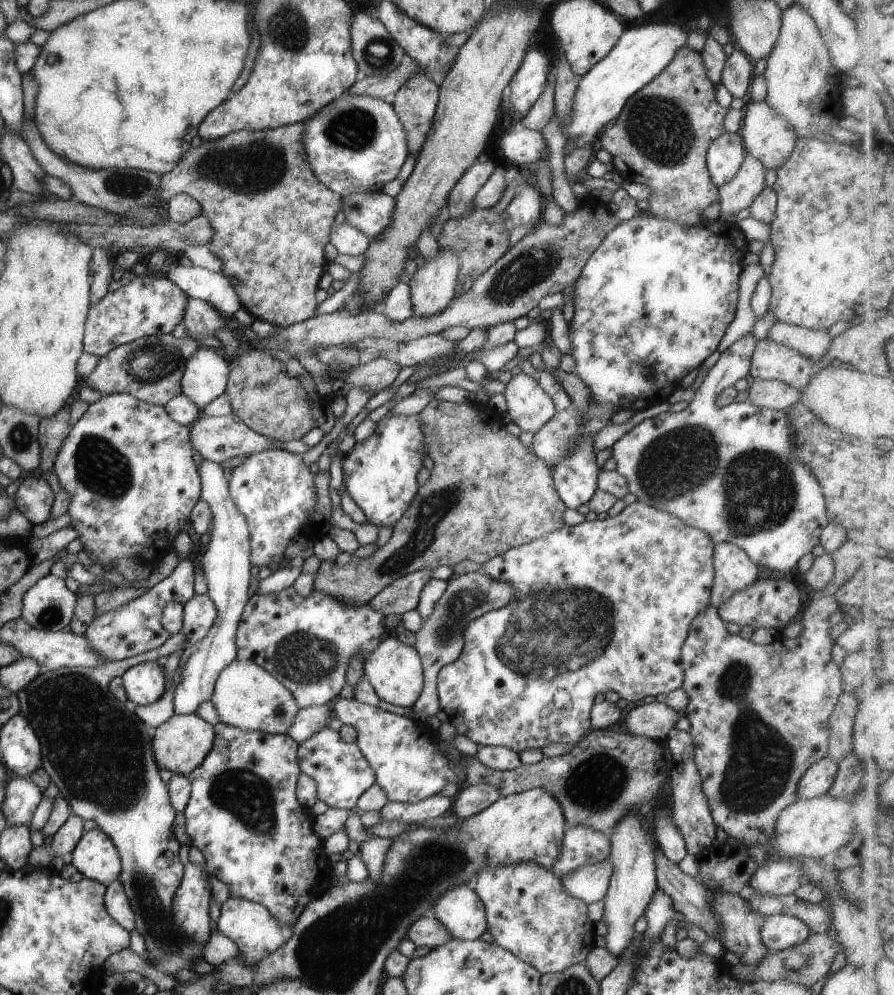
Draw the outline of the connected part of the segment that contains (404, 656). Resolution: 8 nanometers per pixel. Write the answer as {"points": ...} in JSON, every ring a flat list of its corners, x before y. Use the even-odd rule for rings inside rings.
{"points":[[384,637,363,661,364,677,377,696,393,706,411,706,422,691,422,662,415,647,401,644,397,638]]}

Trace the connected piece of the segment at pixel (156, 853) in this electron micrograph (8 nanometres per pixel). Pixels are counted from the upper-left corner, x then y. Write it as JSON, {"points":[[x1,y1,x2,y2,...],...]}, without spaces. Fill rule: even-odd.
{"points":[[177,632,176,634,169,636,161,646,147,650,147,652,141,652,133,656,123,658,121,660,113,660,111,662,103,663,91,668,87,667,59,667,56,669,42,669,33,680,29,681,27,686,24,686,19,692,16,692,18,698,19,708,18,713,25,718,29,723,29,726,33,729,35,736,40,744,40,767,47,773,50,781,55,784,58,788,59,795,61,798,67,801,71,814,78,816,80,819,93,820,99,830,102,830,115,845,120,858,120,873,118,881,122,884,125,896,128,898,131,910,134,914,134,929,141,935,144,940,145,950,148,954,147,959,153,965,153,967,159,972,164,972,172,976,174,972,178,970,192,970,192,962,195,959,200,958,201,947,203,945,195,944,193,941,188,939,180,928,174,923,171,914,171,901,174,892,177,890,179,883,181,882,183,865,178,857,179,843,175,839,173,832,171,831,171,824,173,824,173,816,175,811,170,805,168,790,166,785,161,779,159,779,159,768,156,765,154,756,151,750,151,730,147,728,146,724,133,712,129,712,125,709,122,702,116,700,116,698,109,692,108,684,112,678,117,676,121,677,122,674,128,668,144,661,156,661,159,658,165,658,167,655,175,652,176,650,182,650,185,636,183,633]]}

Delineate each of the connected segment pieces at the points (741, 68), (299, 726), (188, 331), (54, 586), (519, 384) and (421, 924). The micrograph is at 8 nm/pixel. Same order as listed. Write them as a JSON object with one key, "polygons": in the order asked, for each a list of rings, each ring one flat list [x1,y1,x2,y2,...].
{"polygons":[[[734,50,726,56,720,74,722,84,732,98,743,98,753,79,753,62,742,51]],[[331,703,299,708,286,735,291,737,296,743,309,738,319,729,326,726,331,718,330,710]],[[188,298,182,321,185,327,184,335,195,340,197,336,215,337,215,331,231,326,226,318,201,299]],[[47,573,35,581,35,584,22,596,20,617,31,627,39,629,41,632,61,631,63,626,70,623,75,603,76,594,67,589,63,579]],[[524,373,512,376,503,396,510,420,523,432,537,432,557,411,539,383]],[[430,915,421,916,407,927,406,936,417,947,428,946,430,949,445,944,451,936,439,920]]]}

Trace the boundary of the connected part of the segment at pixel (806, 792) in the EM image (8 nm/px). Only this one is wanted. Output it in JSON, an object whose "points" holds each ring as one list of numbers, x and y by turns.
{"points":[[827,756,814,762,797,781,798,799,810,799,827,793,833,784,837,769,838,763]]}

